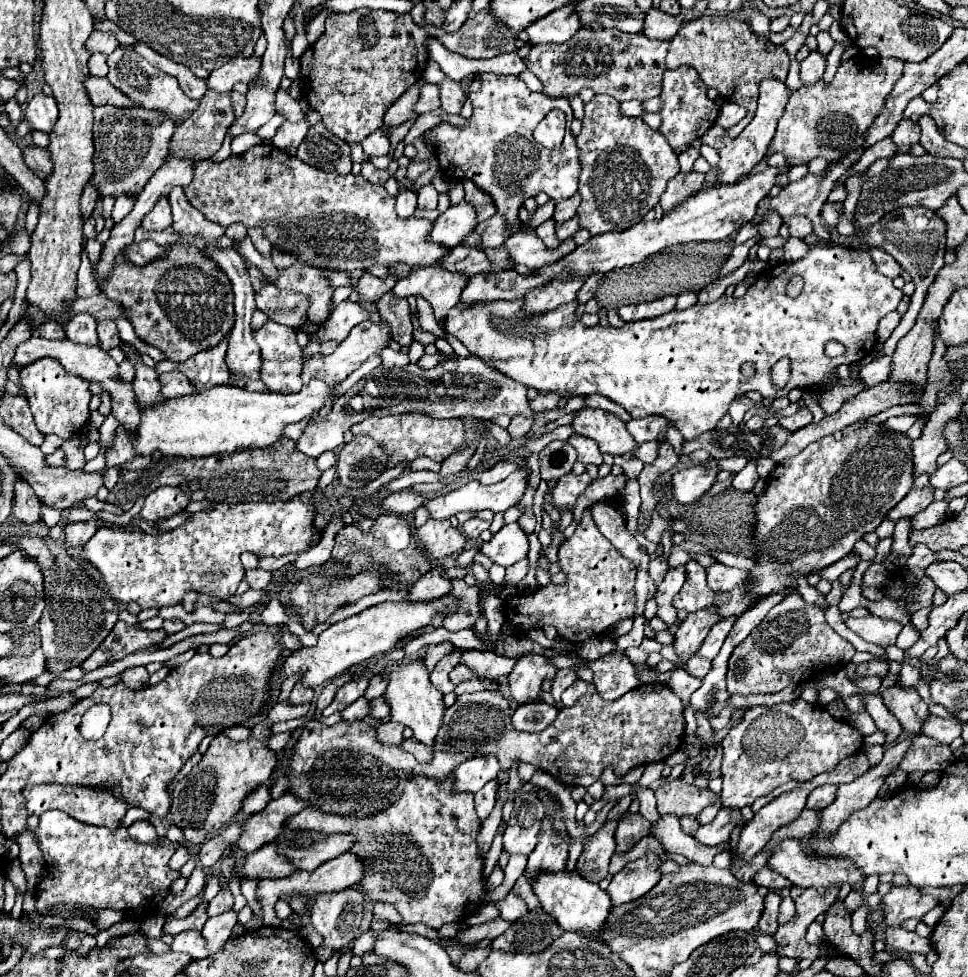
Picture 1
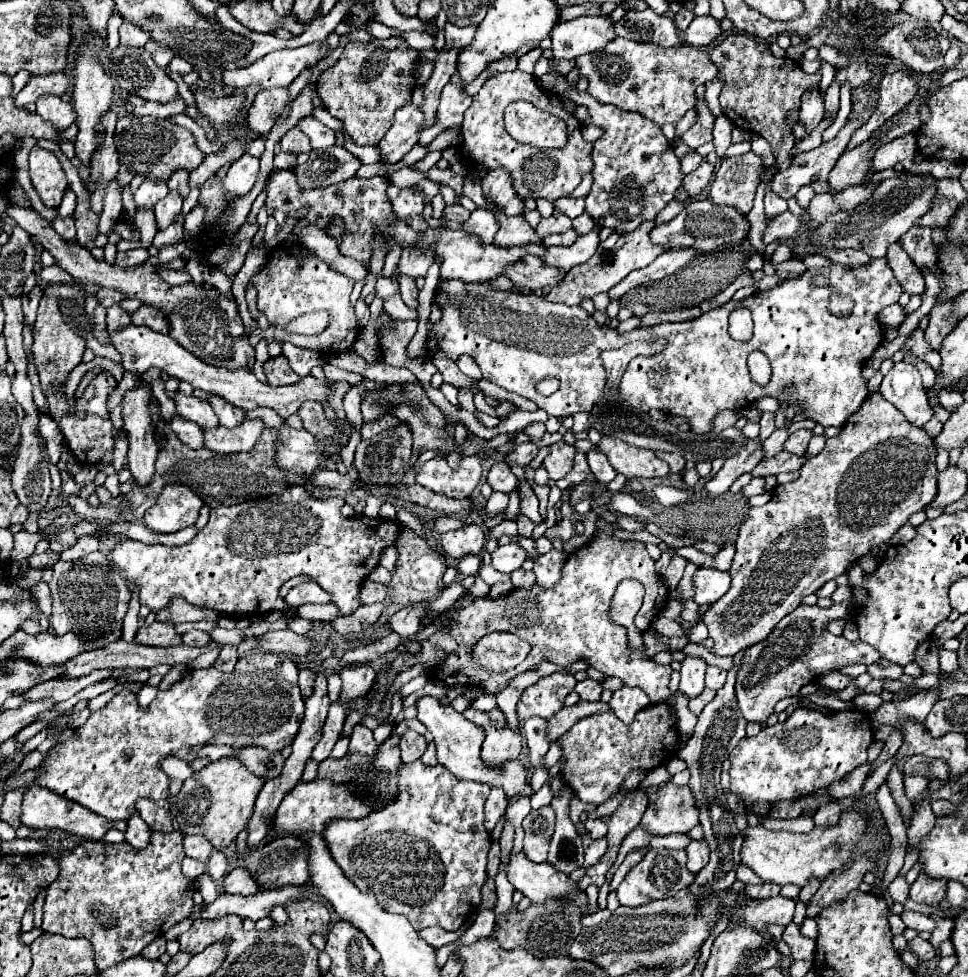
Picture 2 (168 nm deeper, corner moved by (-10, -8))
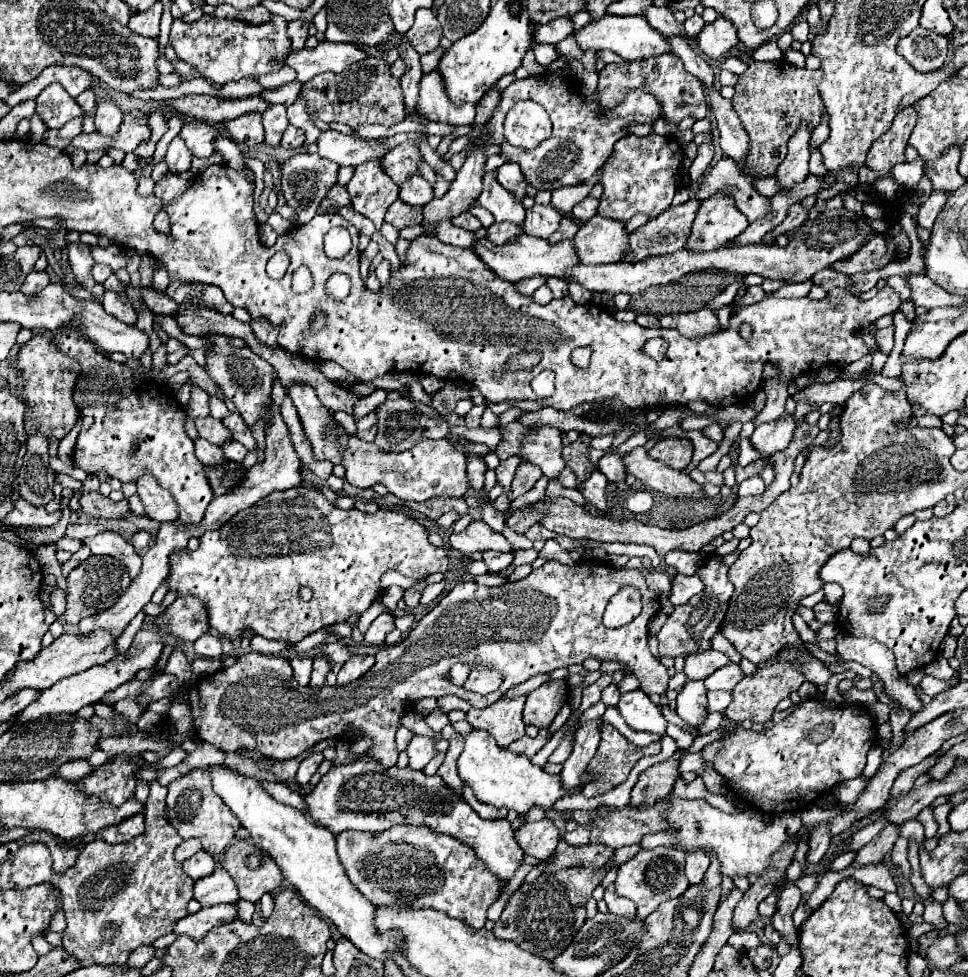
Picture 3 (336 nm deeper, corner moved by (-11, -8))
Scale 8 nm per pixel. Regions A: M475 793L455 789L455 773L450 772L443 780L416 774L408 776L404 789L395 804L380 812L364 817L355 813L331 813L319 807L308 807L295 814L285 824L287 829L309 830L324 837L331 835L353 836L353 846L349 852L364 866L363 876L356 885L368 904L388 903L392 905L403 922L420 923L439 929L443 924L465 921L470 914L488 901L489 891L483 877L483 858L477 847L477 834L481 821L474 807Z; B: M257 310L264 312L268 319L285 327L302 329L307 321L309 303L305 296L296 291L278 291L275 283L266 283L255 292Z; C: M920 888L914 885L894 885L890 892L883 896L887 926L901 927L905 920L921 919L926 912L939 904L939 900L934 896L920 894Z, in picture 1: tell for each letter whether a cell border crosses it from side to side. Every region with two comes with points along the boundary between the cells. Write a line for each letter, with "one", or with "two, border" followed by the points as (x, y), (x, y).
A: one
B: one
C: one

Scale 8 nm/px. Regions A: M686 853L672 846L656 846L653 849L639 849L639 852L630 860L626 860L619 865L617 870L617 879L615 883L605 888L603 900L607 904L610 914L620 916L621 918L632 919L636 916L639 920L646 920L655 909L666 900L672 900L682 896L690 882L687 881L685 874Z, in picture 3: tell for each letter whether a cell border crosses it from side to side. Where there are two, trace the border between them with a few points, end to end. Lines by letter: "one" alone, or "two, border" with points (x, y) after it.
A: two, border (614, 884), (615, 892), (618, 895), (624, 896), (633, 902), (635, 915)

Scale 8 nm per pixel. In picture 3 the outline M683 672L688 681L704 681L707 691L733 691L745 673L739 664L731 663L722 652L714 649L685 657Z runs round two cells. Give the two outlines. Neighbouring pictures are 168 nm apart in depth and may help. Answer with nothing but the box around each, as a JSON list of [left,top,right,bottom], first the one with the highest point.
[[682,649,730,681],[704,662,745,691]]

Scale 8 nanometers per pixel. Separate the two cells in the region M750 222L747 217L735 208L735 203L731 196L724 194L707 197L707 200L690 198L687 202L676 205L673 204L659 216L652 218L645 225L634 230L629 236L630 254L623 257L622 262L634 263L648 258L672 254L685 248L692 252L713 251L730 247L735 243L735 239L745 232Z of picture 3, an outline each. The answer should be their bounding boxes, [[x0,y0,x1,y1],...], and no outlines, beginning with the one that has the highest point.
[[685,196,749,252],[622,198,701,263]]

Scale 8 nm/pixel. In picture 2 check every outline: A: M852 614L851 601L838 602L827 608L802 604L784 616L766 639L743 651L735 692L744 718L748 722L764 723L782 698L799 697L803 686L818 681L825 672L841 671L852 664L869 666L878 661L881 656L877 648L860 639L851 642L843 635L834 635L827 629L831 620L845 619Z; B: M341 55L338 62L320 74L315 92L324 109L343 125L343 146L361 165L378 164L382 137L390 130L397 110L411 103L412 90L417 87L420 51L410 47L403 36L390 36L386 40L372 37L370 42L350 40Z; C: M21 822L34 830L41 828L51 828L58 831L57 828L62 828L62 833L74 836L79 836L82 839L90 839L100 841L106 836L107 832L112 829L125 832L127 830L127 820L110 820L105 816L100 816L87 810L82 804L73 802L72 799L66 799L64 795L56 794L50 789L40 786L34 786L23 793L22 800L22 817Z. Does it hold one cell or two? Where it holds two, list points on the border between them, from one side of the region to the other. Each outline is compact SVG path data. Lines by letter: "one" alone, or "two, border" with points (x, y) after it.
A: one
B: two, border (345, 134), (359, 145), (378, 147)
C: one

